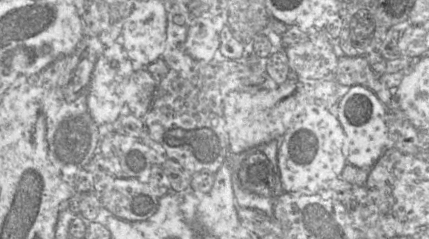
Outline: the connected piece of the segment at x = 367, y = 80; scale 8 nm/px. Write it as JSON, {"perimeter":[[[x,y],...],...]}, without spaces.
{"perimeter":[[[341,55],[332,76],[342,86],[363,85],[371,89],[381,102],[387,104],[394,99],[393,91],[379,78],[365,56]]]}

